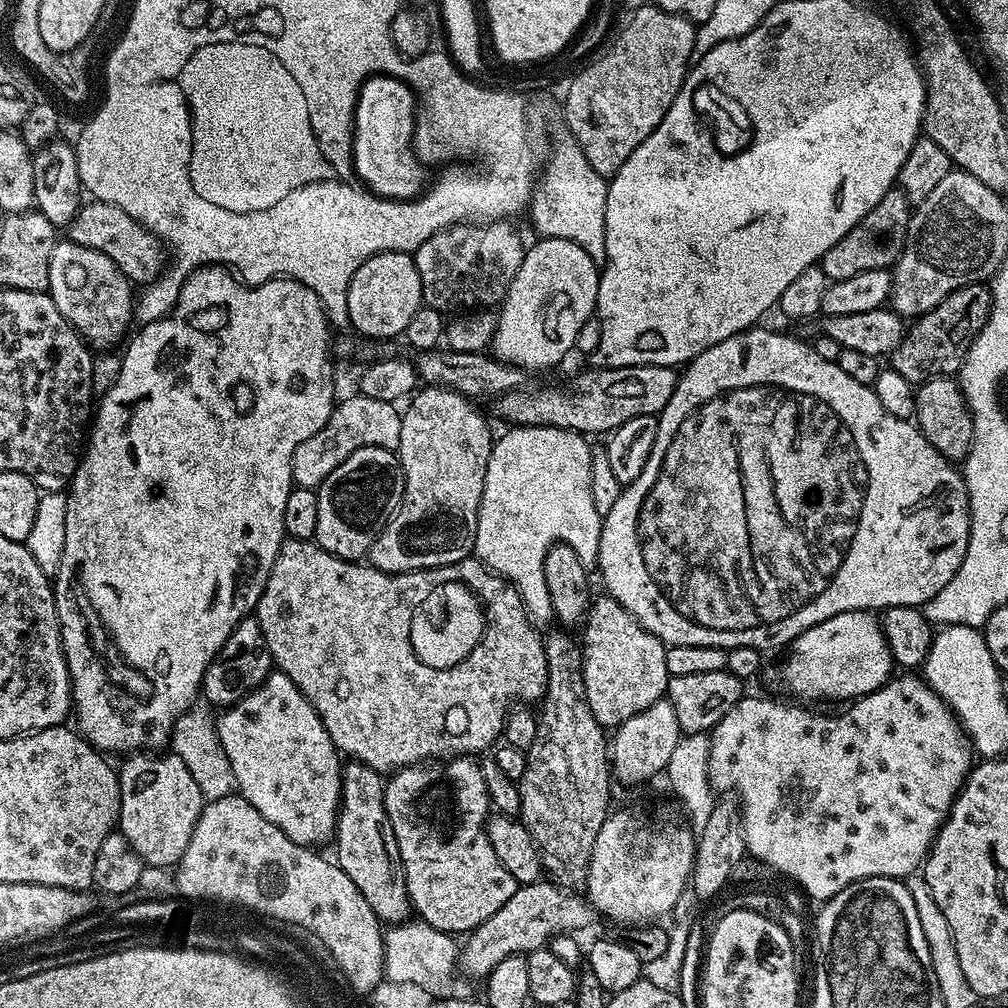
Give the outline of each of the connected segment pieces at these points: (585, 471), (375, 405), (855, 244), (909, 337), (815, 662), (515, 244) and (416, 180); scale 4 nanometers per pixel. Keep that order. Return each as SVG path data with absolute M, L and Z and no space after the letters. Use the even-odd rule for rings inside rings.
M517 425L508 429L508 432L493 441L490 460L487 462L473 553L493 573L513 583L513 589L519 593L529 621L543 626L549 621L551 623L554 618L550 594L546 590L544 568L549 546L556 543L569 545L585 566L596 564L603 517L595 509L590 489L590 458L593 447L591 443L587 443L589 441L585 435L572 430Z
M354 394L333 407L330 418L318 434L310 434L306 442L302 442L292 455L292 482L297 488L319 488L320 483L330 474L330 470L338 470L354 450L366 446L399 449L402 438L401 409L390 401L378 401L361 394Z
M898 186L882 194L882 202L878 202L878 206L874 206L874 210L870 210L870 214L866 214L850 234L846 234L846 238L834 242L834 246L826 250L822 267L829 281L854 278L854 274L862 274L866 270L891 269L908 243L908 224L913 211L913 205L909 204L906 194Z
M987 283L967 284L954 290L938 306L911 321L902 342L892 352L891 368L898 370L898 374L902 374L902 378L906 378L914 386L919 386L926 380L933 380L935 376L952 376L959 373L965 354L962 345L974 342L982 326L986 326L991 309L992 290Z
M865 610L862 612L843 612L842 614L834 614L834 618L826 618L826 622L818 622L818 626L810 626L810 630L806 630L802 634L798 634L792 639L790 647L787 649L788 657L780 664L780 680L793 692L796 696L802 696L803 701L810 700L845 700L851 702L859 697L868 696L874 690L878 690L883 684L888 683L894 672L894 663L890 646L887 644L887 639L881 628L881 621L873 615L871 611Z
M507 219L493 220L483 226L472 222L453 224L426 238L414 253L424 304L443 314L492 310L503 304L526 251L525 245L520 245L519 234L508 224L511 223Z
M377 74L370 76L360 86L352 111L353 138L352 164L353 172L365 187L377 196L391 200L415 199L425 187L425 165L417 158L412 146L415 115L418 101L411 87L396 77Z

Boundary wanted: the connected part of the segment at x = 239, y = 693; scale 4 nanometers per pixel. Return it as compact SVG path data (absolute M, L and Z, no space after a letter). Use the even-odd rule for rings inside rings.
M249 614L238 622L238 626L234 626L234 630L218 650L216 659L210 662L210 666L206 666L202 696L205 696L216 710L231 708L242 697L253 692L273 668L272 655L266 646L266 638L262 634L260 624L255 615Z

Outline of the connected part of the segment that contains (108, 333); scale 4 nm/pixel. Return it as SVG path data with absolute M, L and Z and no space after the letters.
M69 240L57 241L50 254L49 279L48 293L58 312L89 345L116 343L132 323L136 301L132 282L101 251Z

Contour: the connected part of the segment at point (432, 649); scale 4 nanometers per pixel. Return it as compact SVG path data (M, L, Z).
M441 580L426 586L426 596L410 606L410 640L416 652L434 666L456 664L460 656L468 656L468 648L480 636L480 615L476 612L474 594L462 582Z

